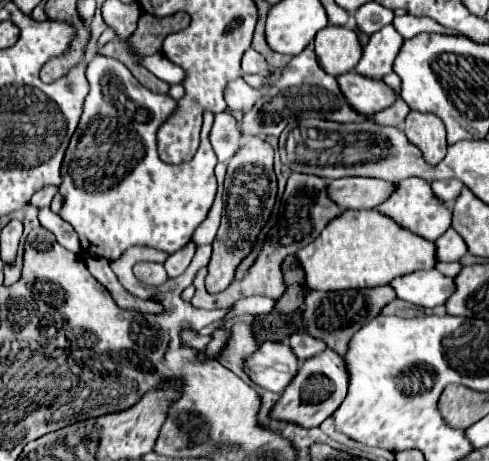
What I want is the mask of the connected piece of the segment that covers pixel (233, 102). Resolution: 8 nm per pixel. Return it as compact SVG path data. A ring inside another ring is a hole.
M237 78L229 82L225 88L225 100L229 110L249 110L261 96L265 94L265 88L251 88L243 78Z

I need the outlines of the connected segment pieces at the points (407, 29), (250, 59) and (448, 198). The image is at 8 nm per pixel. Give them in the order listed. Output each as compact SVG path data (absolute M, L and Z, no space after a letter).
M411 14L395 16L393 26L403 34L403 38L413 38L413 36L417 36L421 32L445 32L447 35L463 36L455 30L443 28L441 24L437 24L431 18L419 18L419 16L411 16Z
M249 48L245 54L243 54L243 72L245 74L265 74L267 72L267 62L265 62L265 58L259 54L259 52L255 52L253 48Z
M435 180L435 182L431 184L431 188L433 188L433 192L435 192L443 202L453 204L453 202L457 200L461 188L463 188L463 182L457 182L457 180L449 180L449 182L445 182L445 180Z

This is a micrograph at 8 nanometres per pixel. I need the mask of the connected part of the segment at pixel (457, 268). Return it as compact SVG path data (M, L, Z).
M439 262L437 264L437 270L443 272L445 276L451 276L451 278L455 278L461 272L461 268L463 268L461 262Z

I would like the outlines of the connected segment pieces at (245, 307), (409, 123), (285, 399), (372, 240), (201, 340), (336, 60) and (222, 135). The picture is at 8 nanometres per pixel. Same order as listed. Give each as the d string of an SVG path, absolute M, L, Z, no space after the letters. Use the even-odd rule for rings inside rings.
M257 296L243 298L243 300L235 302L235 308L227 318L241 316L241 314L269 314L269 312L275 312L275 302L277 300L265 298L265 296L261 296L261 298L257 298Z
M411 110L405 118L405 134L415 146L421 148L429 164L437 164L443 160L447 152L445 124L435 114Z
M325 350L309 360L305 360L293 378L293 382L285 388L281 400L275 404L271 416L279 420L289 420L301 424L305 428L319 426L325 418L329 418L345 400L349 386L349 374L345 370L345 358L335 350Z
M345 210L331 220L309 246L299 250L297 258L303 264L307 286L311 290L335 292L385 286L397 276L429 270L427 266L437 264L437 246L411 230L397 226L393 218L377 210Z
M185 330L185 334L183 334L183 342L185 342L187 346L195 348L195 350L203 350L203 348L209 344L209 336L199 336L199 334L195 334L195 332Z
M329 24L315 36L315 54L321 68L331 76L341 76L357 66L363 46L355 30Z
M229 112L215 114L215 122L211 128L209 140L211 140L211 146L213 146L219 162L227 162L241 148L239 122Z

